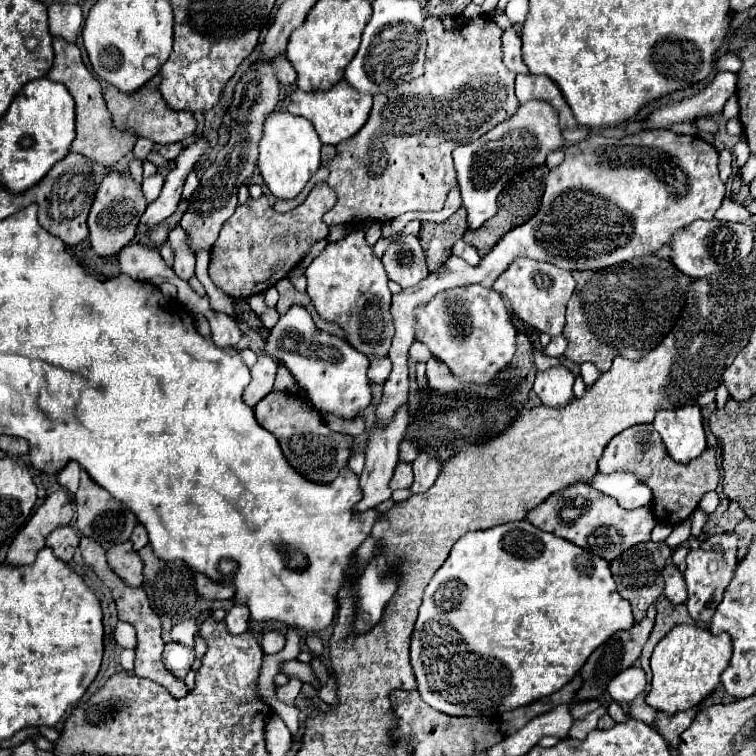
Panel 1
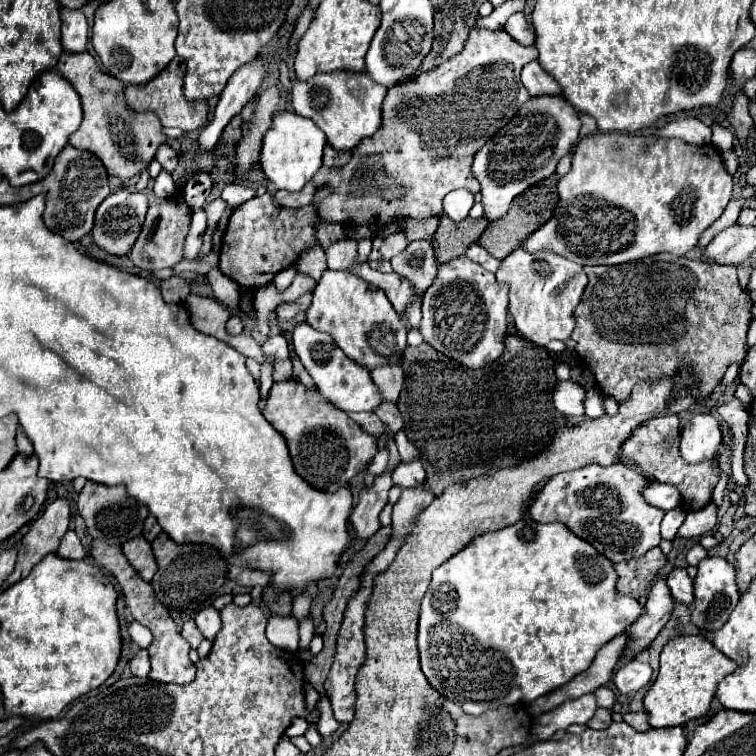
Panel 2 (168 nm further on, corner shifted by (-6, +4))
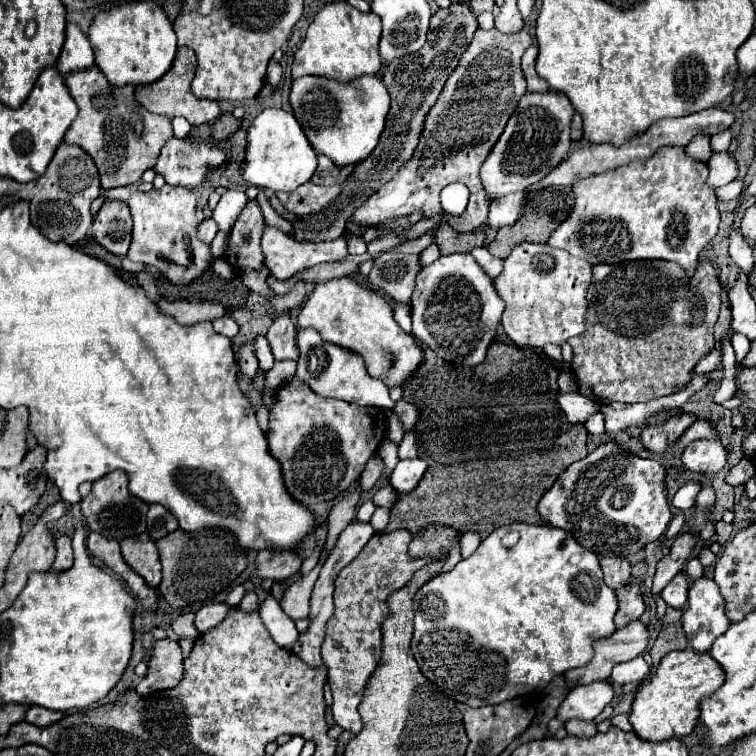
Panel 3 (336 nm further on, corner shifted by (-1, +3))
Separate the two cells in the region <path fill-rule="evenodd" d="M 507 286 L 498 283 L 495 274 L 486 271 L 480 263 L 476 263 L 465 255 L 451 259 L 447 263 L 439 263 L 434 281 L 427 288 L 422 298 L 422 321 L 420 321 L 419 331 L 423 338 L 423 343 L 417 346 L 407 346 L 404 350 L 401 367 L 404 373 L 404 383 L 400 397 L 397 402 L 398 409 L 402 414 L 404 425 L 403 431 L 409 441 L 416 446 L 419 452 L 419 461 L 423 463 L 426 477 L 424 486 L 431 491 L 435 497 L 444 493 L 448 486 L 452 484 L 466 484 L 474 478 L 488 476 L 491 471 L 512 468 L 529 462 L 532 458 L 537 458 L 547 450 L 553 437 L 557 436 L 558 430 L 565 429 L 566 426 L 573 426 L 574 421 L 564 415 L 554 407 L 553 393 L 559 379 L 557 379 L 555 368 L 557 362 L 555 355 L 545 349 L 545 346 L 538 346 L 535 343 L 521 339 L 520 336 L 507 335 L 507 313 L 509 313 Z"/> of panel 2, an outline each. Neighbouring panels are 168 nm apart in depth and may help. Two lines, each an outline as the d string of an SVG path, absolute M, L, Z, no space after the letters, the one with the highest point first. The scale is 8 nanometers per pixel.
M466 254L451 259L447 263L439 263L435 279L427 288L421 302L422 321L420 321L419 331L423 342L470 369L495 363L495 360L499 359L504 352L503 343L507 336L508 292L507 286L498 283L495 274L486 271L485 267L468 258Z
M507 335L503 346L504 352L499 359L495 360L495 363L487 364L485 367L478 369L462 366L462 364L450 359L449 356L435 351L430 344L425 342L414 347L407 346L407 349L404 350L401 362L404 383L397 406L404 420L403 431L406 433L409 441L418 449L419 461L423 463L425 469L426 477L423 484L435 497L442 495L447 487L452 484L466 484L474 478L488 476L491 474L491 471L512 468L521 465L523 462L529 462L532 458L537 458L538 455L543 454L549 448L550 442L553 442L553 437L557 436L558 430L563 430L566 426L573 426L574 424L572 419L554 407L554 388L559 383L555 373L555 368L557 367L555 355L547 351L545 346L538 346L516 335Z

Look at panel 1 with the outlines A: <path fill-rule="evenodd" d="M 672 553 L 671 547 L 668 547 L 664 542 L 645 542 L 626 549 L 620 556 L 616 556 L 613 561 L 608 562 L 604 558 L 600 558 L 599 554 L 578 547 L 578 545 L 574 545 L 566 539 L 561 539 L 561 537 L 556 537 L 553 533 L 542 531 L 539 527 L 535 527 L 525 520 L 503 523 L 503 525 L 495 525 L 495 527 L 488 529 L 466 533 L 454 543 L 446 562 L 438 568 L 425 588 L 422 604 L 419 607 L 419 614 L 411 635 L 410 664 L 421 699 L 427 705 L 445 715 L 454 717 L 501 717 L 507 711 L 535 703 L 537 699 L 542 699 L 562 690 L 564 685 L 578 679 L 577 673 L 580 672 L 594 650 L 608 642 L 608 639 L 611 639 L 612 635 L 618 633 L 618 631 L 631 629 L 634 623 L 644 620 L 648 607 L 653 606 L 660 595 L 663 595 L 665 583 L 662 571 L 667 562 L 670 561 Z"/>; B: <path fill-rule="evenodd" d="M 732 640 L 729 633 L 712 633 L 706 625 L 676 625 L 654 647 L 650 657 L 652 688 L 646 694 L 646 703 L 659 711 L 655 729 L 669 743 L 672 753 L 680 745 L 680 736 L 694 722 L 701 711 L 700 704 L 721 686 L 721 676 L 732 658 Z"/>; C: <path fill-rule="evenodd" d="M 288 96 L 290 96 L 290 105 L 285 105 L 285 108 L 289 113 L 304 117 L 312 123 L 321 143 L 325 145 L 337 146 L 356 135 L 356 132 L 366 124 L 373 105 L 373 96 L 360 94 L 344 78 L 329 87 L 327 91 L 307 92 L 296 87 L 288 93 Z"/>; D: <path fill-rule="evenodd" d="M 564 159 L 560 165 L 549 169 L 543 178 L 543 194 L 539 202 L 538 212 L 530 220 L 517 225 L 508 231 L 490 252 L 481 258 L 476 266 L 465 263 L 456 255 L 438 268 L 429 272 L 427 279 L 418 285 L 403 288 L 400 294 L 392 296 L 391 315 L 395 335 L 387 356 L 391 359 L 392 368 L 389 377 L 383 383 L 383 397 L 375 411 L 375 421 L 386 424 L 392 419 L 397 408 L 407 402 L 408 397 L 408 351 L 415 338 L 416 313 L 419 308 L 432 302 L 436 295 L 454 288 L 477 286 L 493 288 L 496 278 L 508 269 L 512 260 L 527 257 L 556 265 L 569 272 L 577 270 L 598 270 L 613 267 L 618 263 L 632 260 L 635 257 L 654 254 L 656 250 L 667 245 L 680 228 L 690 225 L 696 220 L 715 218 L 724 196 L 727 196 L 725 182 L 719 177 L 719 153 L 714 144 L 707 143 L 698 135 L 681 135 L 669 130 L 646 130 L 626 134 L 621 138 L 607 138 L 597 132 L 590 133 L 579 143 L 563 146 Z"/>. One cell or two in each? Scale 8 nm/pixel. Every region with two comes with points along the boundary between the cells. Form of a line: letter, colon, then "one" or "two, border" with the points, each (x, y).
A: two, border (609, 562), (610, 573), (617, 592), (630, 604), (632, 617), (635, 622)
B: two, border (699, 706), (695, 705), (686, 710), (678, 710), (672, 713), (659, 712)
C: one
D: one

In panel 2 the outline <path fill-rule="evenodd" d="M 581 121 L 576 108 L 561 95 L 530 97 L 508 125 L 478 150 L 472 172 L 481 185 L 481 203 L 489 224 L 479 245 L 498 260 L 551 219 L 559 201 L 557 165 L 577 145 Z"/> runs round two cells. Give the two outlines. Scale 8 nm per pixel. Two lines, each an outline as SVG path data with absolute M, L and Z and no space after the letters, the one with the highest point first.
M563 94L531 96L510 123L490 138L474 157L472 172L481 185L479 194L486 220L501 219L517 195L549 179L560 159L573 152L580 129L579 112Z
M554 172L549 179L544 179L543 182L536 183L521 195L517 195L506 215L503 215L501 219L489 222L478 241L479 245L482 245L490 255L498 260L507 257L514 248L522 246L526 238L530 238L530 235L545 225L554 214L554 209L559 201L557 189L559 179L560 176Z

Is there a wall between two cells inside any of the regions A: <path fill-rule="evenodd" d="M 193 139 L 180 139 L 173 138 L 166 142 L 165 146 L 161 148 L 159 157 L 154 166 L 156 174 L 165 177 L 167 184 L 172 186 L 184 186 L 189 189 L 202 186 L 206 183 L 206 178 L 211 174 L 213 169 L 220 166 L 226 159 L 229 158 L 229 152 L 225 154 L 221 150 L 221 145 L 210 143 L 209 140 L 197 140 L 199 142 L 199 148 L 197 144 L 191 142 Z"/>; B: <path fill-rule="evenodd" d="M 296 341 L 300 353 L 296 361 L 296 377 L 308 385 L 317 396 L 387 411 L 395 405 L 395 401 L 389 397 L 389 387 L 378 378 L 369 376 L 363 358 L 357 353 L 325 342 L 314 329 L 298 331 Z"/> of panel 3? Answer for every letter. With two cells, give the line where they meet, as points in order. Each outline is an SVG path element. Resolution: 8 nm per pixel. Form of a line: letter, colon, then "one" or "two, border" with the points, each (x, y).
A: one
B: one

